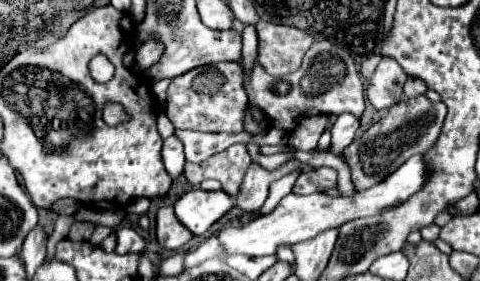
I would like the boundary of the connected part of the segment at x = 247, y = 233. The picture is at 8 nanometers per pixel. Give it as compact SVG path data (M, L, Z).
M414 155L400 169L388 175L384 183L370 187L368 191L356 193L352 197L332 197L326 191L316 191L304 197L290 193L276 205L272 213L264 217L256 217L254 221L248 221L240 227L226 227L216 237L224 247L224 253L228 255L234 255L234 253L244 253L250 257L274 255L278 245L306 241L326 229L340 227L342 223L348 223L352 219L378 215L378 211L386 211L386 207L398 207L398 203L404 203L406 199L410 199L410 195L416 195L426 185L428 177L430 177L430 165L422 155Z

